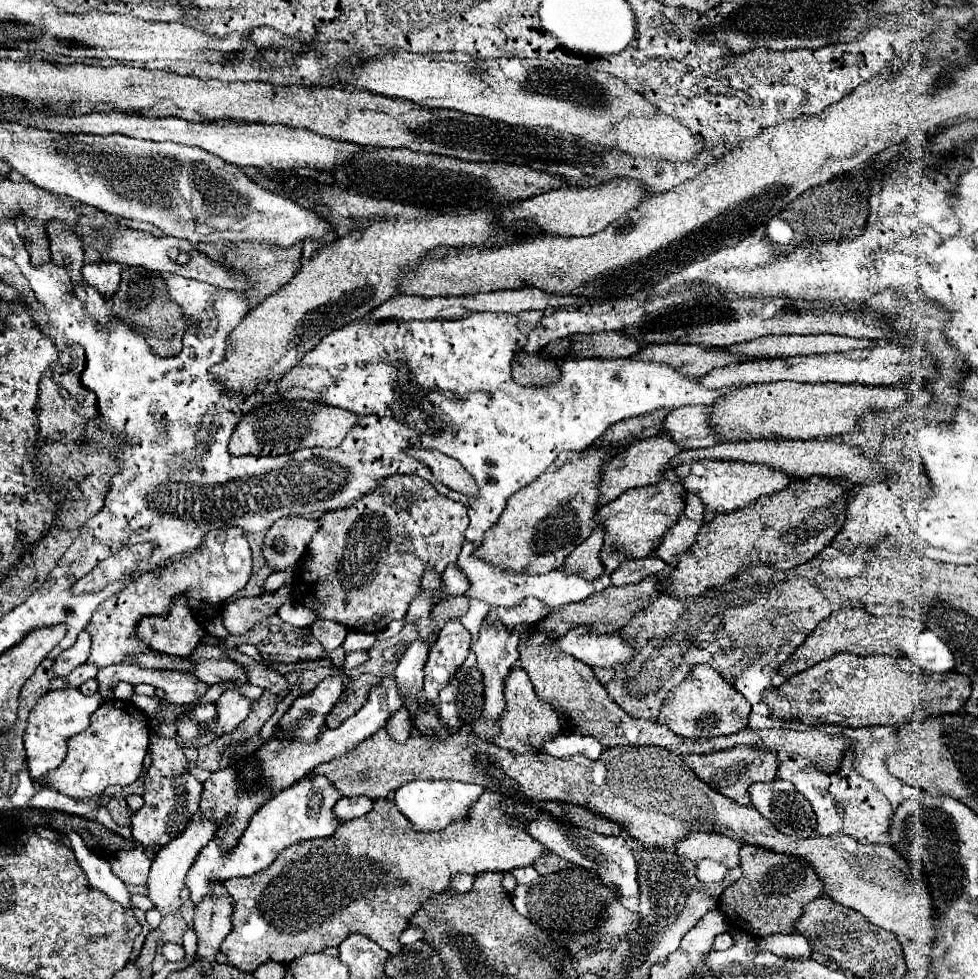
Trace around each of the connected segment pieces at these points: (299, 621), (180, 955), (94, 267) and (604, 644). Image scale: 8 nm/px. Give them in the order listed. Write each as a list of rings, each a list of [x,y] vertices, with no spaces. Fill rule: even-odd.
[[[283,606],[281,610],[277,610],[277,616],[283,622],[299,626],[299,628],[307,628],[317,620],[313,616],[313,612],[309,612],[309,608],[305,608],[305,606]]]
[[[169,942],[169,944],[163,944],[161,950],[163,950],[163,954],[165,954],[167,960],[181,962],[181,960],[185,958],[185,952],[183,952],[183,946],[181,946],[181,944],[173,944],[173,942]]]
[[[87,262],[81,272],[87,284],[95,286],[105,298],[117,290],[121,280],[121,264],[117,262]]]
[[[577,626],[571,628],[565,636],[557,640],[557,648],[565,650],[567,654],[575,656],[587,666],[603,666],[603,668],[613,668],[615,664],[629,664],[633,660],[633,646],[619,634],[593,634],[589,626]]]

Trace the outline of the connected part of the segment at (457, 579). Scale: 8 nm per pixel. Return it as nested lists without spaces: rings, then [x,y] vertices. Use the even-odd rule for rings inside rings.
[[[453,564],[451,568],[447,568],[443,572],[443,586],[445,586],[445,594],[441,598],[447,596],[457,596],[457,594],[465,594],[469,590],[469,580],[467,576],[461,572],[461,568],[457,564]]]

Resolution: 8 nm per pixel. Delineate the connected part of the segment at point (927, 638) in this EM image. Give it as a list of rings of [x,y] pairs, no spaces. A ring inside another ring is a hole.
[[[923,630],[917,636],[905,640],[901,652],[911,656],[923,670],[929,672],[949,672],[955,668],[955,656],[951,648],[929,630]]]

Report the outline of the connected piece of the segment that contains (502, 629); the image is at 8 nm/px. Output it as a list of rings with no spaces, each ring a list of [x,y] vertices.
[[[483,622],[479,628],[479,638],[471,644],[471,650],[477,656],[477,668],[483,674],[483,684],[485,684],[485,708],[481,718],[473,724],[473,734],[485,742],[491,742],[491,738],[497,734],[497,718],[505,712],[505,698],[503,698],[503,680],[507,672],[519,662],[519,650],[517,644],[521,640],[521,630],[519,628],[507,628],[503,624],[487,624]]]

